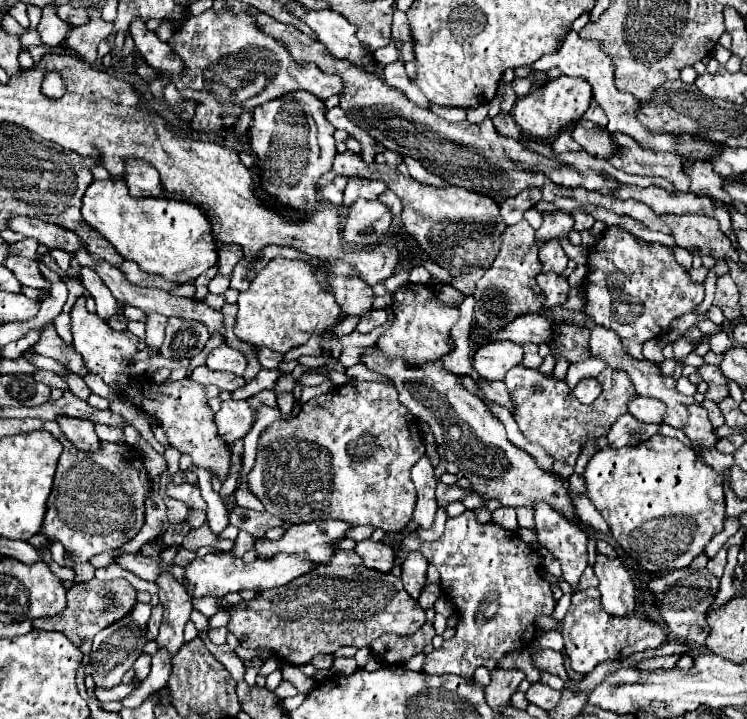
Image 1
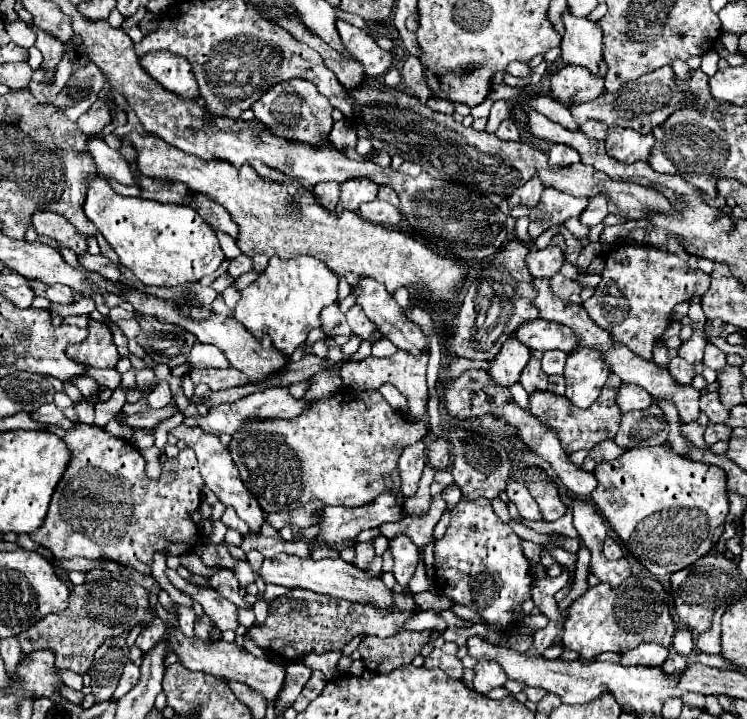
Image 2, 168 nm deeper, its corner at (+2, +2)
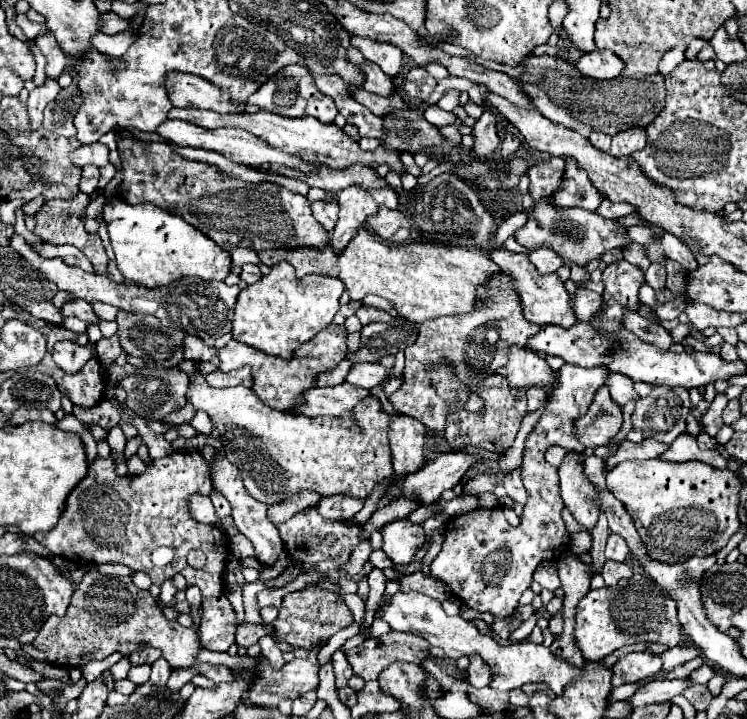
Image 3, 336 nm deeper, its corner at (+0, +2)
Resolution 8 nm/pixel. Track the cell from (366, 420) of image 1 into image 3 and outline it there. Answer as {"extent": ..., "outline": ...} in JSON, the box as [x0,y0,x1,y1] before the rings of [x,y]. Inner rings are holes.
{"extent":[187,360,393,506],"outline":[[[193,360],[195,364],[195,378],[189,382],[187,390],[187,402],[195,406],[195,410],[203,410],[213,420],[215,428],[219,430],[219,436],[223,446],[229,452],[235,452],[237,456],[227,456],[231,464],[235,464],[241,472],[245,490],[259,502],[271,506],[279,504],[287,498],[291,498],[297,492],[311,490],[319,492],[321,496],[341,494],[349,492],[357,498],[367,498],[375,484],[379,484],[383,478],[393,474],[391,464],[391,448],[389,448],[389,414],[381,408],[381,402],[375,396],[367,396],[361,400],[349,414],[341,418],[307,418],[303,414],[293,412],[281,412],[273,410],[267,404],[263,404],[251,388],[235,386],[235,388],[213,388],[205,382],[205,376],[199,372],[199,360]]]}

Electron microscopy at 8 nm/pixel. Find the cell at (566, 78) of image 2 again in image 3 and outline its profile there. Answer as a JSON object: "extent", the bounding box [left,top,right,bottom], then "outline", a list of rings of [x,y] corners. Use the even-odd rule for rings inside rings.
{"extent":[577,50,625,80],"outline":[[[593,50],[579,58],[577,68],[583,76],[589,76],[593,80],[611,80],[621,76],[625,64],[611,50]]]}

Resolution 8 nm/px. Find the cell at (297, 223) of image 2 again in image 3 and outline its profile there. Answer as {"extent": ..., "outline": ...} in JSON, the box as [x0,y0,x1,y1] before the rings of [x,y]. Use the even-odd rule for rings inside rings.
{"extent":[259,228,499,322],"outline":[[[365,228],[357,232],[357,236],[349,242],[349,246],[341,252],[335,254],[331,246],[323,250],[263,250],[259,252],[259,258],[267,266],[275,266],[281,260],[291,262],[291,266],[297,272],[297,278],[303,278],[305,274],[319,274],[319,276],[331,276],[339,278],[351,300],[363,300],[367,294],[377,294],[385,300],[389,300],[401,318],[407,318],[409,322],[425,322],[433,320],[439,316],[449,316],[449,314],[467,314],[473,312],[475,302],[477,302],[477,288],[485,286],[487,280],[493,274],[499,274],[499,266],[491,262],[481,250],[463,250],[463,248],[449,248],[449,246],[433,246],[433,244],[419,244],[419,242],[407,242],[407,244],[383,244],[377,240],[373,234],[369,234]]]}

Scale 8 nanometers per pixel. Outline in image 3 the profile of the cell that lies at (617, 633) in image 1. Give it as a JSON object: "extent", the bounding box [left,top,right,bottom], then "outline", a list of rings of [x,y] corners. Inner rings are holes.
{"extent":[575,572,681,662],"outline":[[[643,572],[623,580],[617,588],[589,590],[577,606],[575,642],[589,662],[599,662],[611,652],[637,642],[659,642],[673,648],[681,642],[681,624],[677,620],[675,602]]]}

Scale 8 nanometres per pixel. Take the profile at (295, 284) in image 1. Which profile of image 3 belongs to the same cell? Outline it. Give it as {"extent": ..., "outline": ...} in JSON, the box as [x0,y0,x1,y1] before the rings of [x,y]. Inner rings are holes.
{"extent":[233,262,345,358],"outline":[[[279,262],[259,282],[241,290],[235,304],[233,338],[267,354],[293,358],[293,352],[301,344],[309,342],[317,332],[333,322],[343,290],[345,286],[343,282],[337,282],[337,278],[317,274],[297,278],[289,262]]]}

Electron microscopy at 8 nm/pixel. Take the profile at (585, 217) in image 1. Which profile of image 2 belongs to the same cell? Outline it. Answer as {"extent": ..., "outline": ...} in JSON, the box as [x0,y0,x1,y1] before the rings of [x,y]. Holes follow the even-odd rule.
{"extent":[579,196,609,228],"outline":[[[595,196],[595,198],[589,198],[589,206],[587,206],[587,210],[583,210],[583,214],[579,216],[579,220],[581,220],[581,224],[585,224],[585,226],[591,228],[591,226],[603,222],[603,218],[605,218],[607,214],[609,214],[609,212],[607,212],[605,198]]]}

